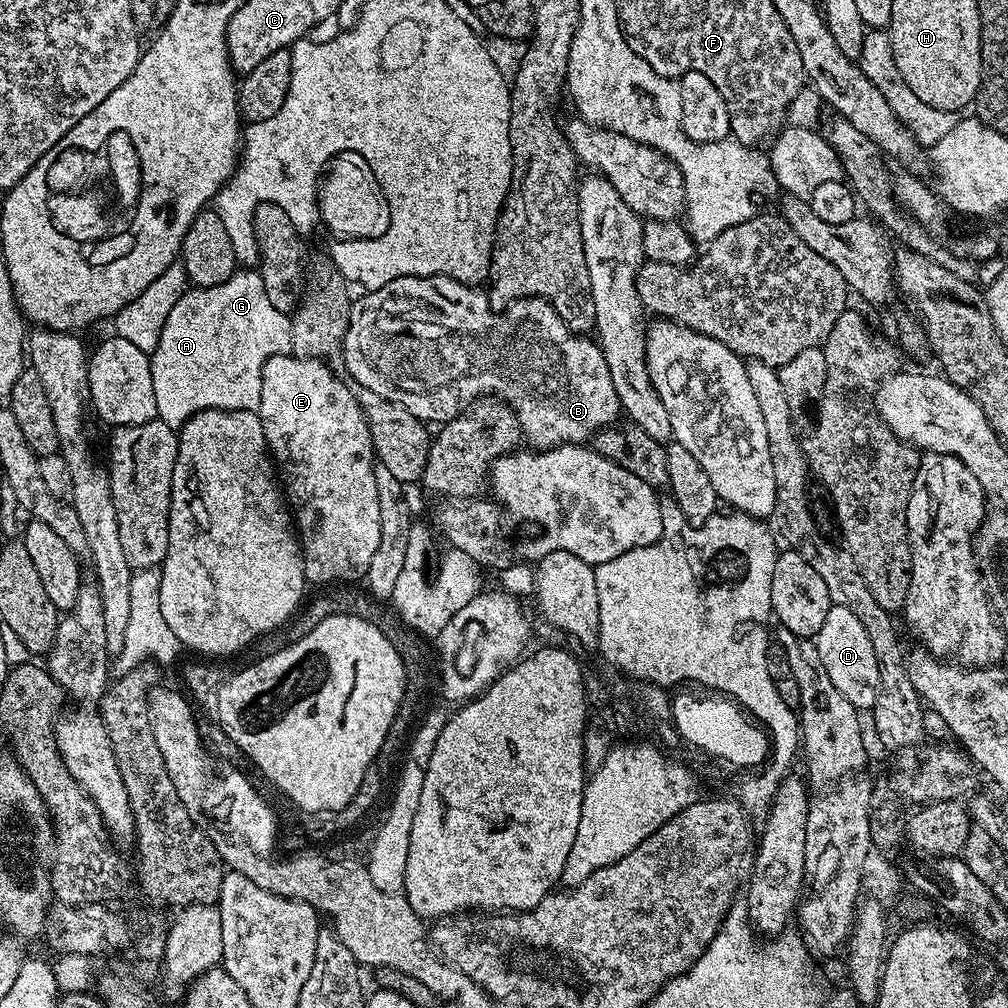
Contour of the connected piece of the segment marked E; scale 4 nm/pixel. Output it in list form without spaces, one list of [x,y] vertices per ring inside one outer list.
[[[285,354],[276,356],[268,360],[262,370],[262,394],[260,395],[260,407],[258,415],[262,422],[264,437],[268,443],[269,453],[282,477],[283,487],[286,489],[286,500],[290,505],[290,511],[294,517],[294,527],[298,533],[300,547],[304,553],[304,574],[303,579],[309,585],[328,584],[331,580],[356,580],[367,573],[370,566],[370,556],[374,550],[378,550],[380,541],[379,531],[374,530],[374,497],[376,487],[374,486],[371,465],[374,460],[373,453],[370,451],[372,437],[368,434],[367,421],[360,411],[359,405],[354,404],[351,396],[346,392],[340,392],[340,384],[331,376],[329,370],[319,359],[303,359],[296,354]]]

